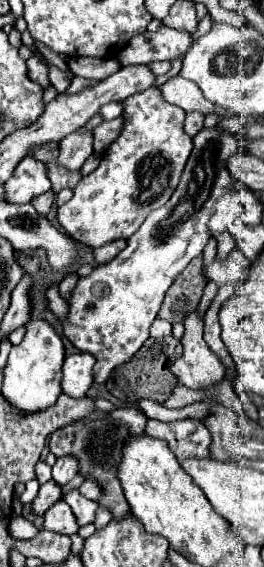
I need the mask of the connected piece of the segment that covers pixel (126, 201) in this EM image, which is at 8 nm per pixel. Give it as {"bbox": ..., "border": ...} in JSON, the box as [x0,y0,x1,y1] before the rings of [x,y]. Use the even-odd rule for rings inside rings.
{"bbox":[57,88,193,248],"border":[[[149,88],[141,94],[133,94],[125,98],[123,100],[123,128],[119,132],[119,138],[107,148],[99,168],[91,172],[89,176],[85,176],[73,190],[73,198],[57,210],[57,218],[63,230],[69,236],[89,244],[91,248],[109,244],[119,238],[129,240],[131,234],[137,232],[139,224],[143,224],[143,220],[149,216],[149,212],[161,208],[171,198],[171,194],[175,192],[179,184],[181,172],[193,148],[191,138],[183,132],[183,120],[185,120],[185,112],[165,102],[159,88]]]}

